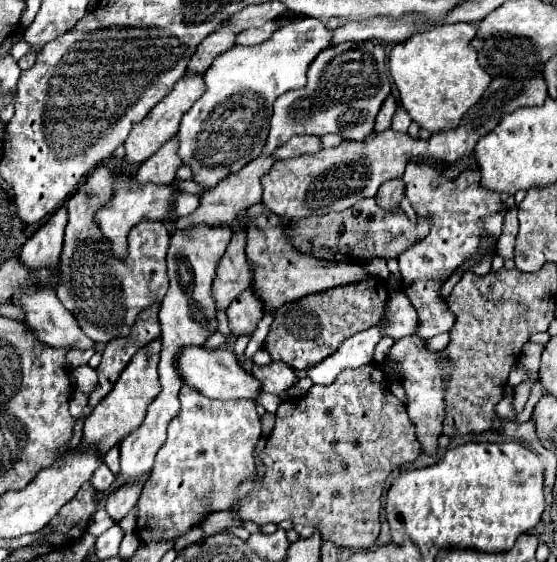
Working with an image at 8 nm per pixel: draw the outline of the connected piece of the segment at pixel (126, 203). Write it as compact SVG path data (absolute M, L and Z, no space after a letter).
M114 167L112 169L112 199L106 201L100 211L94 213L94 221L102 231L102 239L110 243L110 249L116 257L124 259L128 255L128 233L134 225L138 225L140 221L148 221L148 219L158 219L158 221L166 221L172 217L172 209L174 209L174 195L178 191L176 183L166 183L166 185L156 185L156 183L138 183L134 179L134 175L124 173L122 169Z

